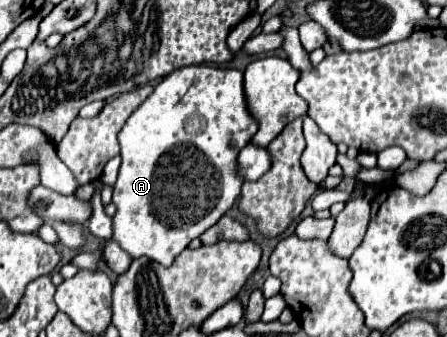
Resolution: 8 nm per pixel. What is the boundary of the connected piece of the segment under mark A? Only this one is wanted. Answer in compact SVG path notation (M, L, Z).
M191 65L163 77L119 133L121 169L113 187L117 213L113 215L111 239L133 259L145 255L169 267L177 253L215 225L239 197L243 181L237 175L237 153L249 143L255 131L257 121L247 111L241 71L217 65Z

